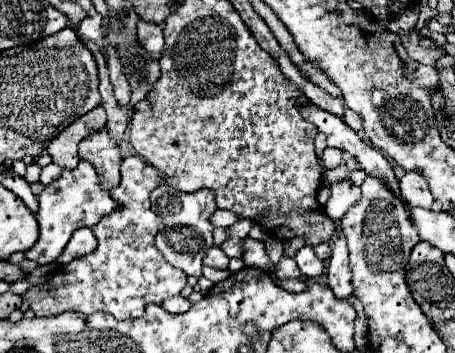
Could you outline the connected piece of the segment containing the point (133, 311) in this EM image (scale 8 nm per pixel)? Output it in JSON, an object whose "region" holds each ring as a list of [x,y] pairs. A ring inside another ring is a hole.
{"region":[[[127,157],[121,163],[121,183],[109,191],[119,209],[93,227],[99,241],[97,249],[63,265],[49,279],[29,287],[21,295],[35,317],[51,317],[63,311],[77,311],[83,315],[103,311],[119,321],[137,319],[145,313],[147,303],[161,305],[165,299],[181,293],[187,285],[187,275],[181,269],[171,267],[153,243],[159,229],[159,217],[149,209],[149,193],[157,185],[159,171],[141,157]]]}

